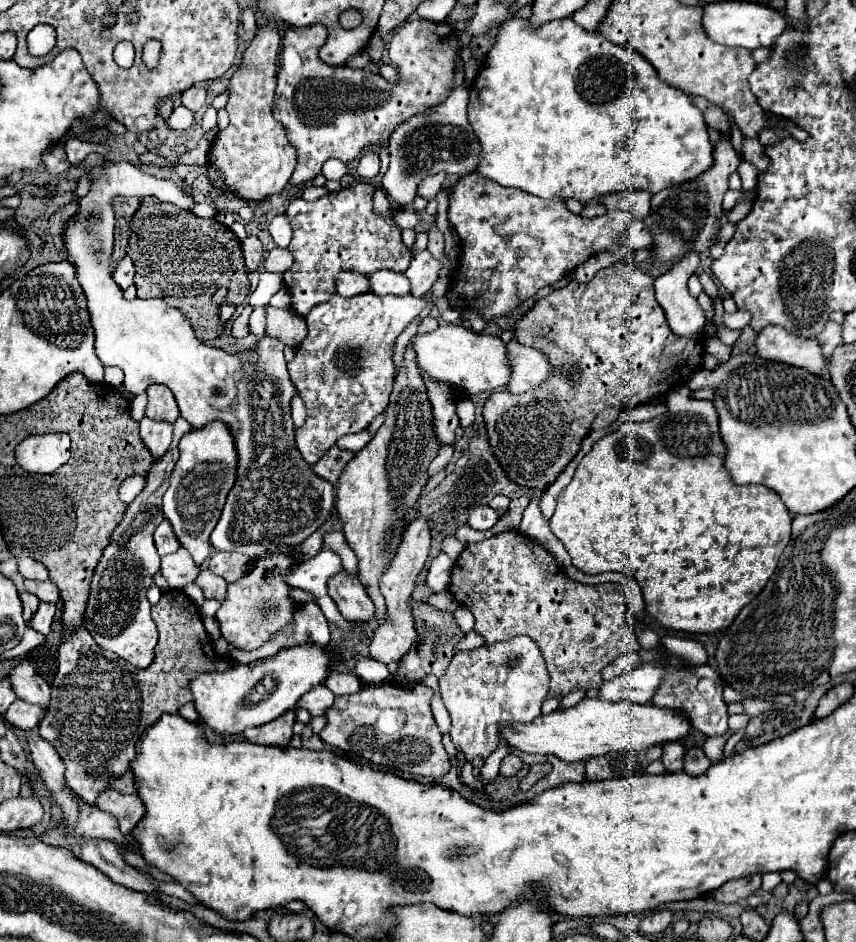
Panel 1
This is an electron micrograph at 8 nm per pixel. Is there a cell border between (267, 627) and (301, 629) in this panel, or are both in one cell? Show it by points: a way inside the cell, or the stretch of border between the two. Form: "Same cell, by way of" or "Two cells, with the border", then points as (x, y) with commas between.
Two cells, with the border (232, 646), (240, 650), (254, 651), (268, 643), (268, 640), (271, 640), (279, 631), (294, 623), (294, 614), (298, 604)

